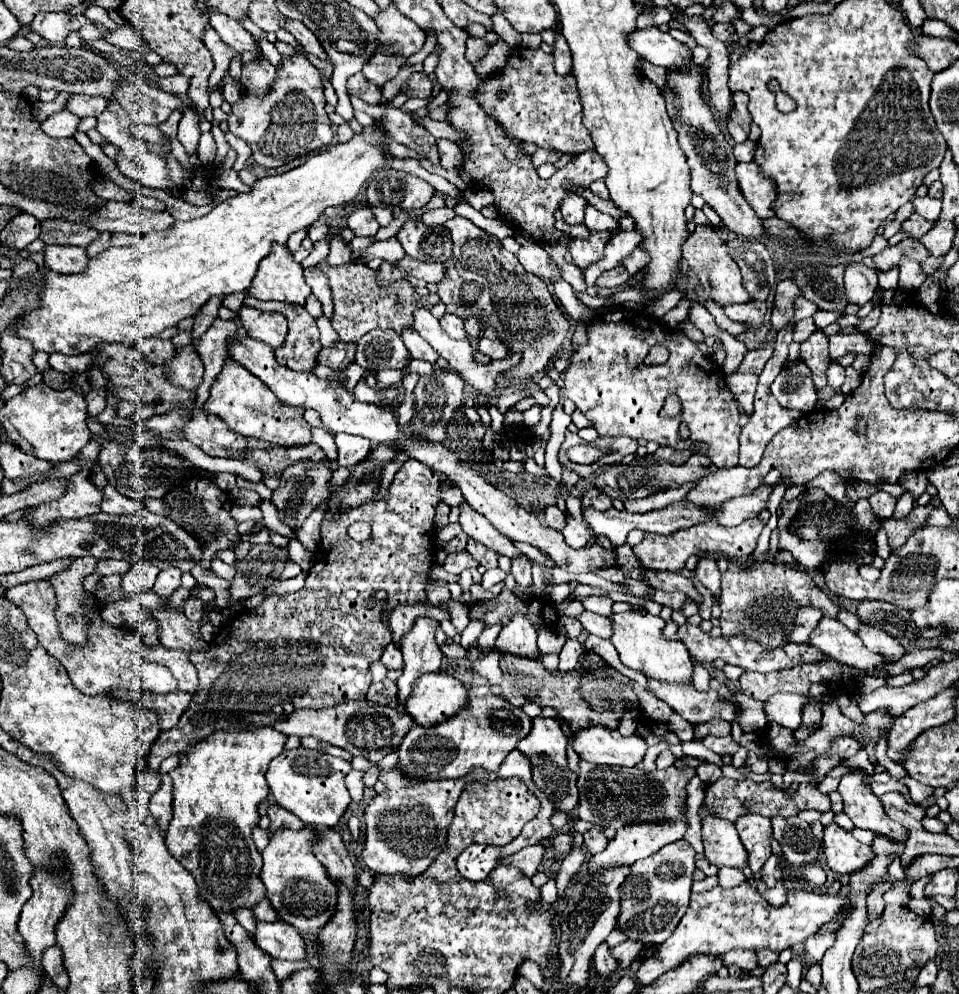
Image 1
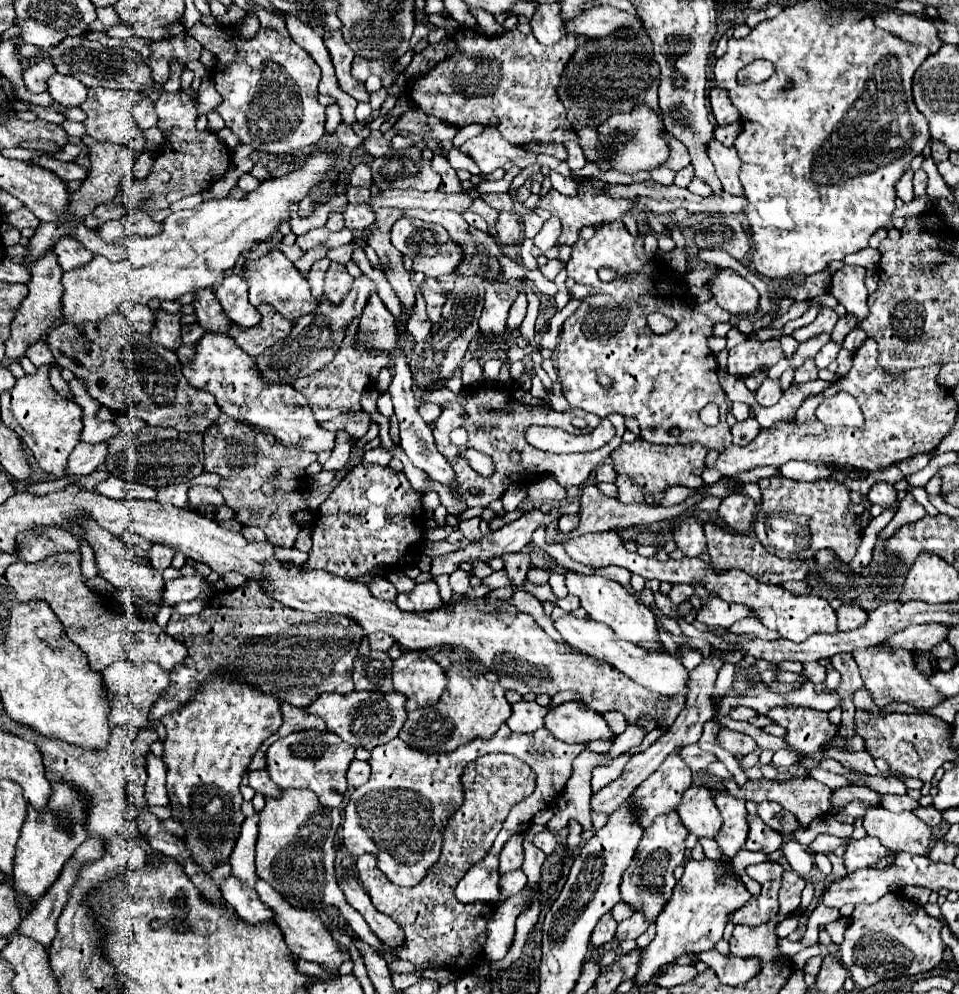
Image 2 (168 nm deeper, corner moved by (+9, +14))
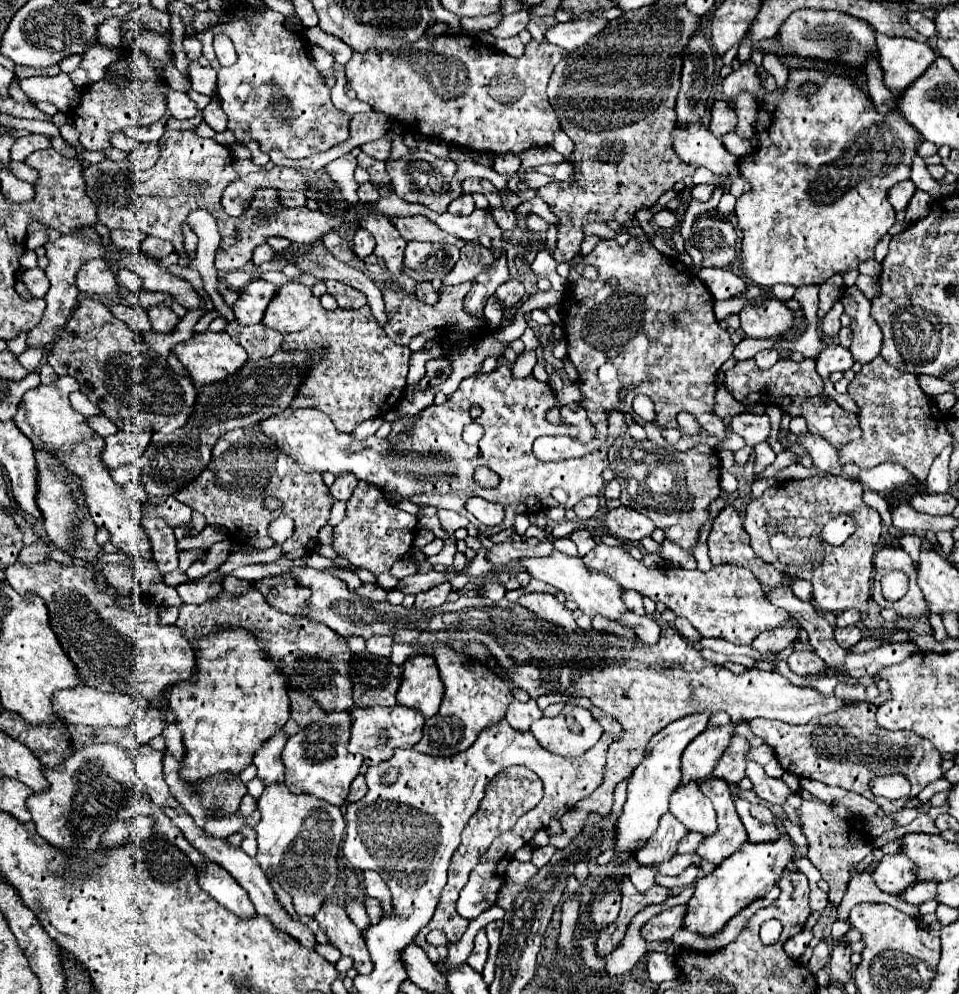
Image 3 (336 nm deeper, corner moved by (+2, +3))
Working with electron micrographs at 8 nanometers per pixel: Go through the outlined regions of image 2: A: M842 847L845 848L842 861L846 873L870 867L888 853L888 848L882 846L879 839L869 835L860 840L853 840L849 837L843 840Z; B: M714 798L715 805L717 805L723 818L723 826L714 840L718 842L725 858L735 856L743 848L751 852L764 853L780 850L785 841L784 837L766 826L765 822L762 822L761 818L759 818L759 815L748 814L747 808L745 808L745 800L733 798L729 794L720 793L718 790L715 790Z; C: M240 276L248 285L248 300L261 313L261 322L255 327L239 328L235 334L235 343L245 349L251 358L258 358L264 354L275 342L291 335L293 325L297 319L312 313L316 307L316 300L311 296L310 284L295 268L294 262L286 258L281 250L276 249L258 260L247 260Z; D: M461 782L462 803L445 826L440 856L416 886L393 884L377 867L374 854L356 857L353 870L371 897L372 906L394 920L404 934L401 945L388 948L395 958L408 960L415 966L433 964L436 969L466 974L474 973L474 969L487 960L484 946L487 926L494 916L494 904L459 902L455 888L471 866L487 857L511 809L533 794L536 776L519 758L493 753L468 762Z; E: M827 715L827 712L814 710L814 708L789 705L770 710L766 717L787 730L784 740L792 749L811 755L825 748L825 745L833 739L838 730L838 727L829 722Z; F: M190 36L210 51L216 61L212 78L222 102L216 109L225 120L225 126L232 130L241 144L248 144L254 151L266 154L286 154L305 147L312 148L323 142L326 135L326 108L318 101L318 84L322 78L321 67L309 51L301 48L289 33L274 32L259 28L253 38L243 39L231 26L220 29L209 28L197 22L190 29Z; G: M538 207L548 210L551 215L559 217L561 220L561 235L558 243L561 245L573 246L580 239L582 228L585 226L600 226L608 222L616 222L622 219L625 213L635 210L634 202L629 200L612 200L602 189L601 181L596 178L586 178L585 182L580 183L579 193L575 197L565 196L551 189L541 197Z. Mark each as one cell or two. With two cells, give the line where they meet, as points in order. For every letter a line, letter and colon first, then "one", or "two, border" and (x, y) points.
A: one
B: two, border (748, 814), (748, 834), (744, 841), (744, 847)
C: two, border (257, 307), (263, 302), (269, 303), (284, 317), (294, 321)
D: one
E: one
F: one
G: one

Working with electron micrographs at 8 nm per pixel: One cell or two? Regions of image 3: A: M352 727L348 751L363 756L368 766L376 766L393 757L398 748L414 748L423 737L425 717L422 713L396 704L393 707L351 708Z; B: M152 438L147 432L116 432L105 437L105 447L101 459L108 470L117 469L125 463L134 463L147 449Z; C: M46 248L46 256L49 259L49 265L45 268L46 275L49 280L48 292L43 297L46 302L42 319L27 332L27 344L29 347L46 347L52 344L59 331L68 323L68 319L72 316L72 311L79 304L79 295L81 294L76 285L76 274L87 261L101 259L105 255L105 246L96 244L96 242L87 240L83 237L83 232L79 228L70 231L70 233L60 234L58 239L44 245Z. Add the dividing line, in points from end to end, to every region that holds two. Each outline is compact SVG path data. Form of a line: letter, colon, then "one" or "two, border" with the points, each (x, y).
A: one
B: one
C: one

